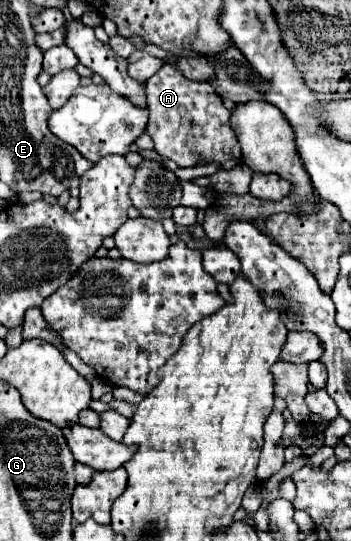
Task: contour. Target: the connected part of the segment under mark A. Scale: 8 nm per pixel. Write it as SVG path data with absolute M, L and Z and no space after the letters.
M164 63L162 69L146 81L146 95L150 111L146 133L162 157L176 161L180 167L192 167L200 157L208 163L218 161L222 169L232 169L240 163L240 145L228 123L230 111L212 87L196 87L170 63Z

